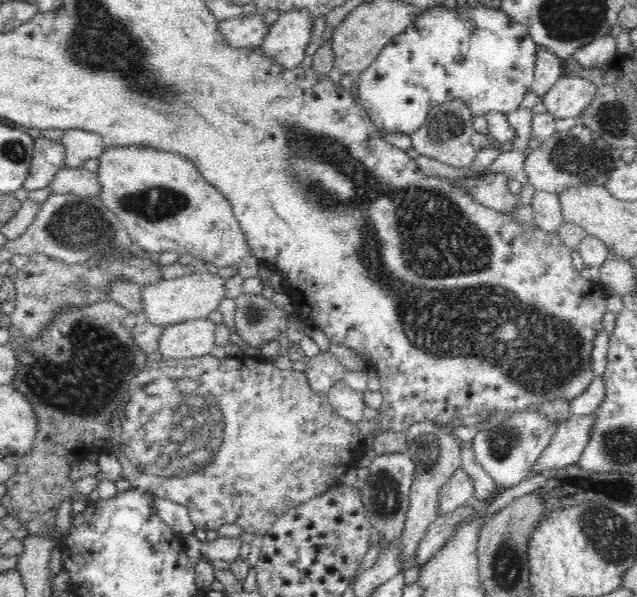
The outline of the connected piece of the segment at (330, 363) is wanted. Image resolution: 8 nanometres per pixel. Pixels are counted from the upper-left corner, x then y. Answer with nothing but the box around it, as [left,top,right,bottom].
[305,351,348,394]

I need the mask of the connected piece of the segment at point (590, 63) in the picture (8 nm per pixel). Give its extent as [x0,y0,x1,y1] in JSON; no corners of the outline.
[569,34,617,68]

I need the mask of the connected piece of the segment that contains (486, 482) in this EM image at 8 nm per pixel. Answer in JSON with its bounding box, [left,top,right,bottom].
[458,440,504,505]

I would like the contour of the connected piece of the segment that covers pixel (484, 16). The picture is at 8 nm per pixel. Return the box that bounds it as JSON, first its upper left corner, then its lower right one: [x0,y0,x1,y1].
[355,3,540,134]

